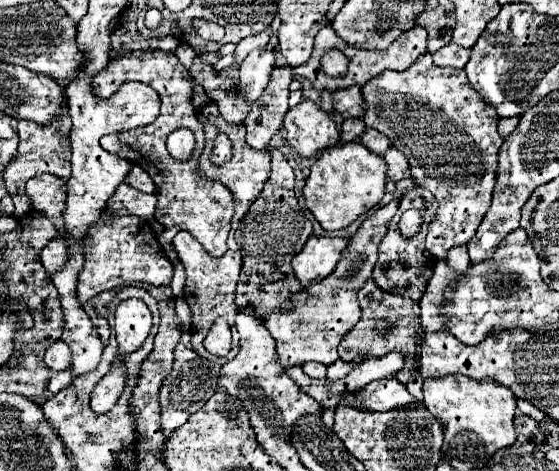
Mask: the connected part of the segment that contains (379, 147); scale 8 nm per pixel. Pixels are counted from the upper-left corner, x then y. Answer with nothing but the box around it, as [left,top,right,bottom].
[360,129,390,155]

